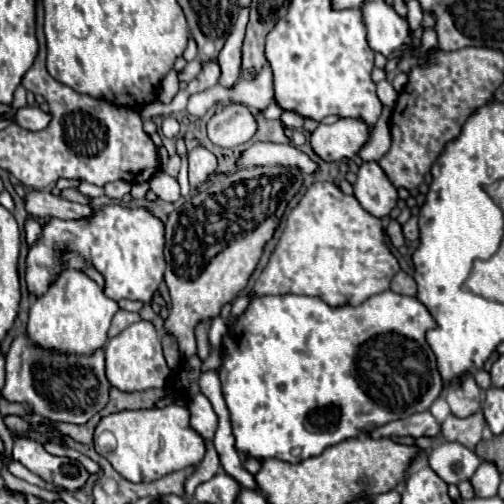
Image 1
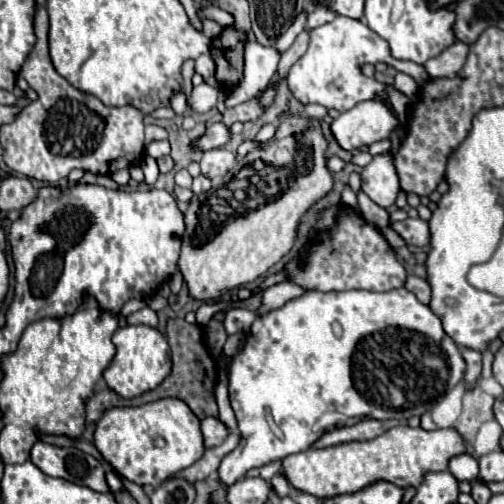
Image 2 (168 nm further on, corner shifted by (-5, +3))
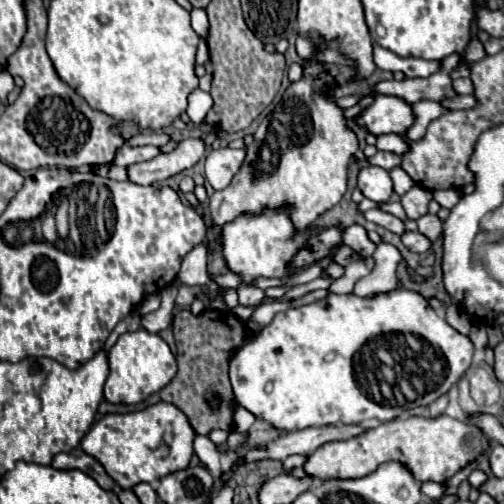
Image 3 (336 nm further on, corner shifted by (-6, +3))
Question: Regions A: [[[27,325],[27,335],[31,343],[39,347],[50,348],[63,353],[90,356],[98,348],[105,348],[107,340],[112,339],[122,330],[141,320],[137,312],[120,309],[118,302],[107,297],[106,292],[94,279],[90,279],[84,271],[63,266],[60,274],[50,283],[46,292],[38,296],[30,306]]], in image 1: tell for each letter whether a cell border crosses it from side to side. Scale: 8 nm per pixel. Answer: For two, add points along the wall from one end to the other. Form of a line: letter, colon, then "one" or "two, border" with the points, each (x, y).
A: two, border (120, 309), (111, 318), (106, 333), (107, 339)

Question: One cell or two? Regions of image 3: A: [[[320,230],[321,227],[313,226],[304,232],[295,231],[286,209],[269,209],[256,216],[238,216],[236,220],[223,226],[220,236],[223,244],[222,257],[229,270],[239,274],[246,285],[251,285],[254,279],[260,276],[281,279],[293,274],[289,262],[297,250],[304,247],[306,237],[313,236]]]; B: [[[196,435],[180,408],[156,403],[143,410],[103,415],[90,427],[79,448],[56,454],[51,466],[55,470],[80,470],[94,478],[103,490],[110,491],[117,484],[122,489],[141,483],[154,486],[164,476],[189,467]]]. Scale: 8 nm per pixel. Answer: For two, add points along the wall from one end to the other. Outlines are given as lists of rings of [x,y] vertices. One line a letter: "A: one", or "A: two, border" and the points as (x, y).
A: one
B: two, border (80, 447), (101, 465), (115, 484)

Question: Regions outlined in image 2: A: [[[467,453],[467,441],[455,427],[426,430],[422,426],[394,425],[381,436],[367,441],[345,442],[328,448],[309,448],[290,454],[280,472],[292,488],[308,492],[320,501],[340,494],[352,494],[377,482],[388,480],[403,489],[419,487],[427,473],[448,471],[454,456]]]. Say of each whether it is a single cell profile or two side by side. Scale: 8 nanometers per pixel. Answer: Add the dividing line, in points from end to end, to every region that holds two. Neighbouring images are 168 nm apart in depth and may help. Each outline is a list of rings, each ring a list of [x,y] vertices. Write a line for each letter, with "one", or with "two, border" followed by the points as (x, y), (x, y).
A: one

